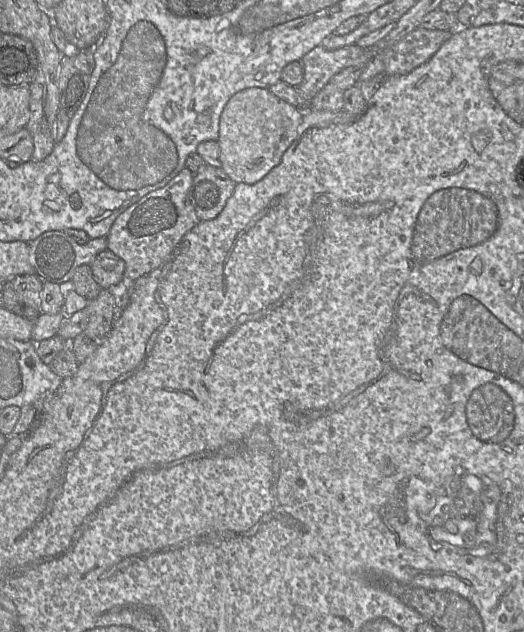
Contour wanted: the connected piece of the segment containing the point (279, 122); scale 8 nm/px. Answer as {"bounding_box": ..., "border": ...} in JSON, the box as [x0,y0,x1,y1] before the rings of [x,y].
{"bounding_box":[219,87,303,184],"border":[[[252,87],[234,94],[219,123],[219,158],[234,183],[254,184],[277,166],[297,136],[303,111],[276,97],[267,88]]]}

